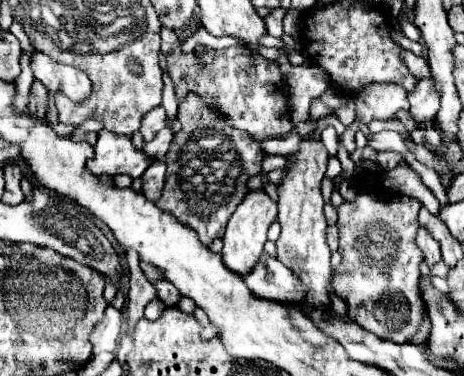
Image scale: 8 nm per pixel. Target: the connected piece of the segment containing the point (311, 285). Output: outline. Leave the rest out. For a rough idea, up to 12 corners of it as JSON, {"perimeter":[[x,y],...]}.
{"perimeter":[[304,140],[278,186],[278,260],[330,308],[320,182],[328,152]]}

